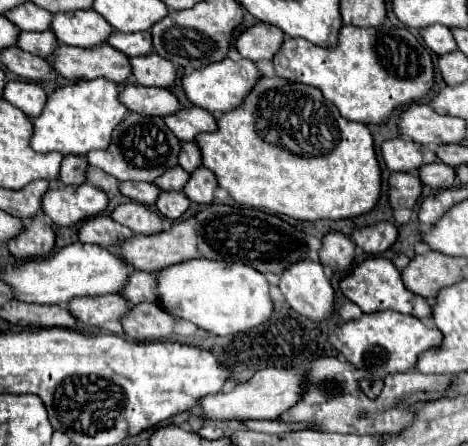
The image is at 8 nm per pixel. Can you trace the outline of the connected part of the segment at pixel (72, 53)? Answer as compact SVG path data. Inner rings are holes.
M59 44L53 52L51 68L73 82L107 78L121 84L131 76L129 58L109 44L97 44L97 48L69 48Z

